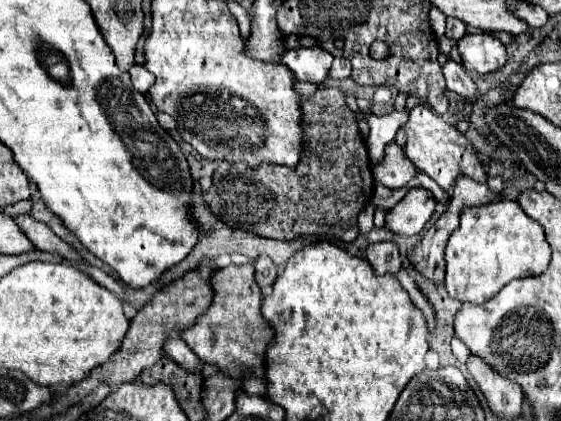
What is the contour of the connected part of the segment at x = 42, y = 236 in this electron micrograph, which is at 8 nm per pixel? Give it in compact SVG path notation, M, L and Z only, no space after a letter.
M28 214L16 216L16 220L18 220L18 226L22 228L22 232L34 242L34 246L38 250L50 252L50 254L58 254L58 256L62 256L66 260L72 260L72 262L84 262L82 256L70 244L66 244L62 238L58 238L46 224L36 222Z

